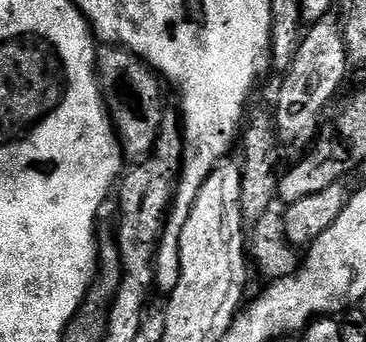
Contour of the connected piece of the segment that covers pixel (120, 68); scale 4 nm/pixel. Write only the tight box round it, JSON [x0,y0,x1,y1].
[96,44,162,163]

